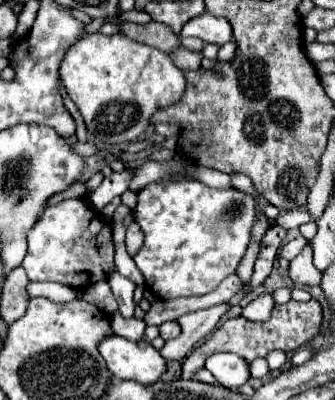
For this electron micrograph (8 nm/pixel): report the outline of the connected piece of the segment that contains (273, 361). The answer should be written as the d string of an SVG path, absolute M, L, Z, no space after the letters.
M274 350L274 352L270 352L270 356L266 360L268 360L270 370L280 370L286 364L286 354L282 350Z

